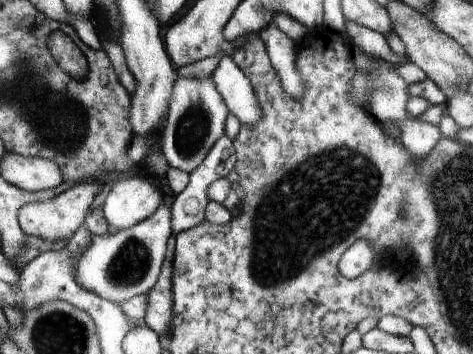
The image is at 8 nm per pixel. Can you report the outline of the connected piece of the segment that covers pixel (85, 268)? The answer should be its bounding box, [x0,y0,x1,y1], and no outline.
[75,201,171,305]

